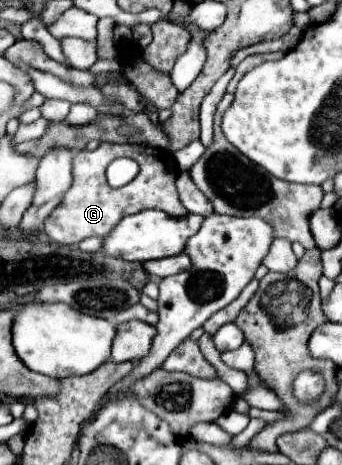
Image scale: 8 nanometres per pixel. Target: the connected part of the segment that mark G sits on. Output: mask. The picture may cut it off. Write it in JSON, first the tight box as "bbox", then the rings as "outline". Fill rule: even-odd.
{"bbox":[44,142,188,246],"outline":[[[100,142],[100,146],[92,152],[86,152],[86,150],[76,152],[72,174],[74,174],[74,182],[70,190],[64,194],[62,202],[52,210],[52,214],[44,222],[44,232],[52,242],[68,246],[68,244],[78,244],[88,236],[104,238],[124,216],[146,208],[164,210],[168,216],[174,216],[174,218],[188,214],[188,210],[178,200],[178,192],[174,184],[178,176],[176,166],[170,162],[170,158],[164,152],[150,148],[148,144]],[[120,156],[128,156],[136,160],[140,164],[140,172],[130,184],[116,190],[106,184],[106,166]]]}

